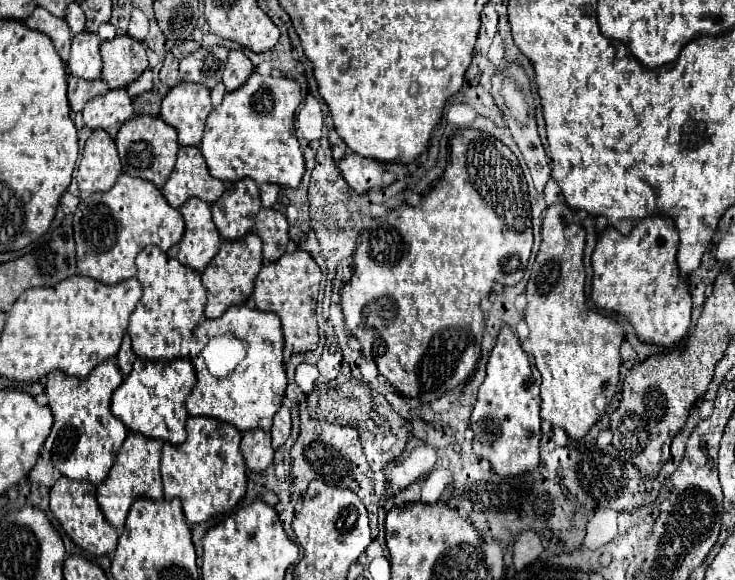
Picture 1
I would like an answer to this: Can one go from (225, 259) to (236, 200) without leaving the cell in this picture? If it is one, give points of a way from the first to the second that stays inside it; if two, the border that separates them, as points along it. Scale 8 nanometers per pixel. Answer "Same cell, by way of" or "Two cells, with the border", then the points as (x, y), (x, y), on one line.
Two cells, with the border (223, 240), (240, 239), (241, 237), (247, 235), (248, 232), (254, 231)

